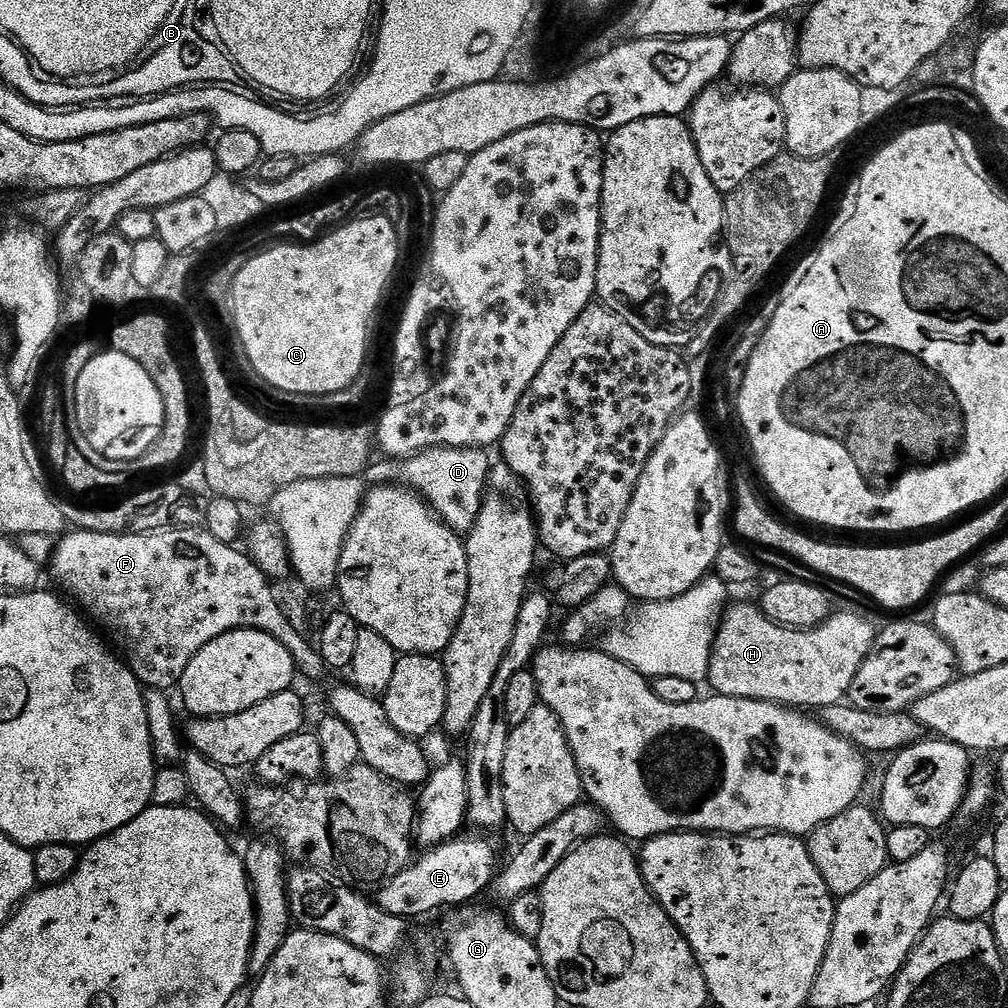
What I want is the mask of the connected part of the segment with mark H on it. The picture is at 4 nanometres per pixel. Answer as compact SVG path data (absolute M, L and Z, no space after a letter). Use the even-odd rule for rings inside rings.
M755 603L734 604L725 611L712 644L707 683L712 684L713 693L765 700L793 710L826 710L847 697L854 674L858 674L858 666L868 657L874 637L874 628L862 617L837 611L817 628L801 630L775 624Z

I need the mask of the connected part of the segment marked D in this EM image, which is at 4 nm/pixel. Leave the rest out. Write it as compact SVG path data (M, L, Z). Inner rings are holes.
M426 448L407 458L377 459L367 469L366 480L372 486L403 486L411 490L450 531L467 534L480 513L480 499L488 477L490 460L484 456L487 455L483 451L474 448Z

